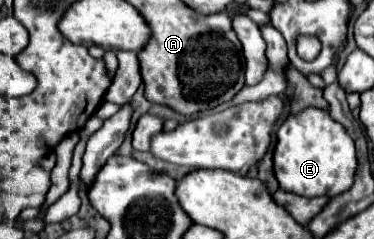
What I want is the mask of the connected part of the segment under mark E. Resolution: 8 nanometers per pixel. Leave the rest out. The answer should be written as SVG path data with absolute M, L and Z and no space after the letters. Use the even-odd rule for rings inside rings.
M310 107L298 115L290 115L280 125L274 151L274 173L280 189L302 197L336 197L352 187L356 167L358 161L352 137L346 133L344 125L330 117L328 111Z

